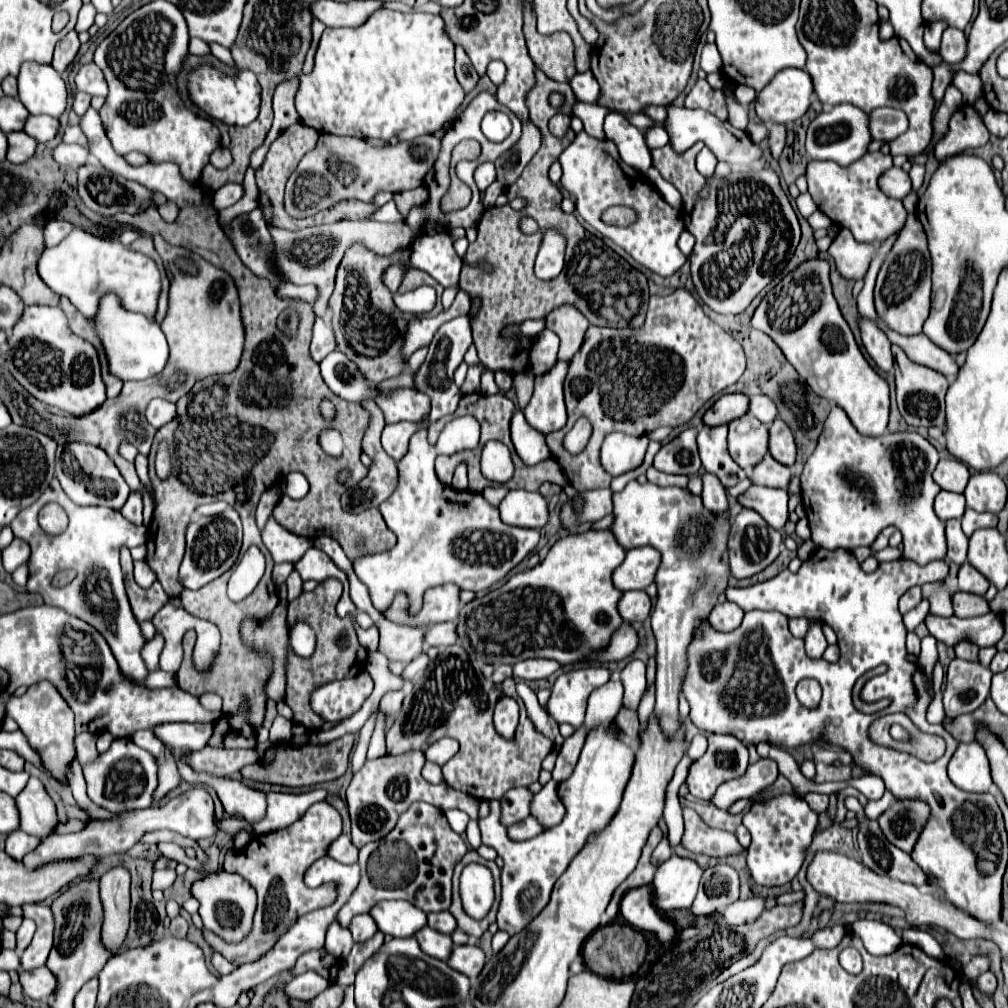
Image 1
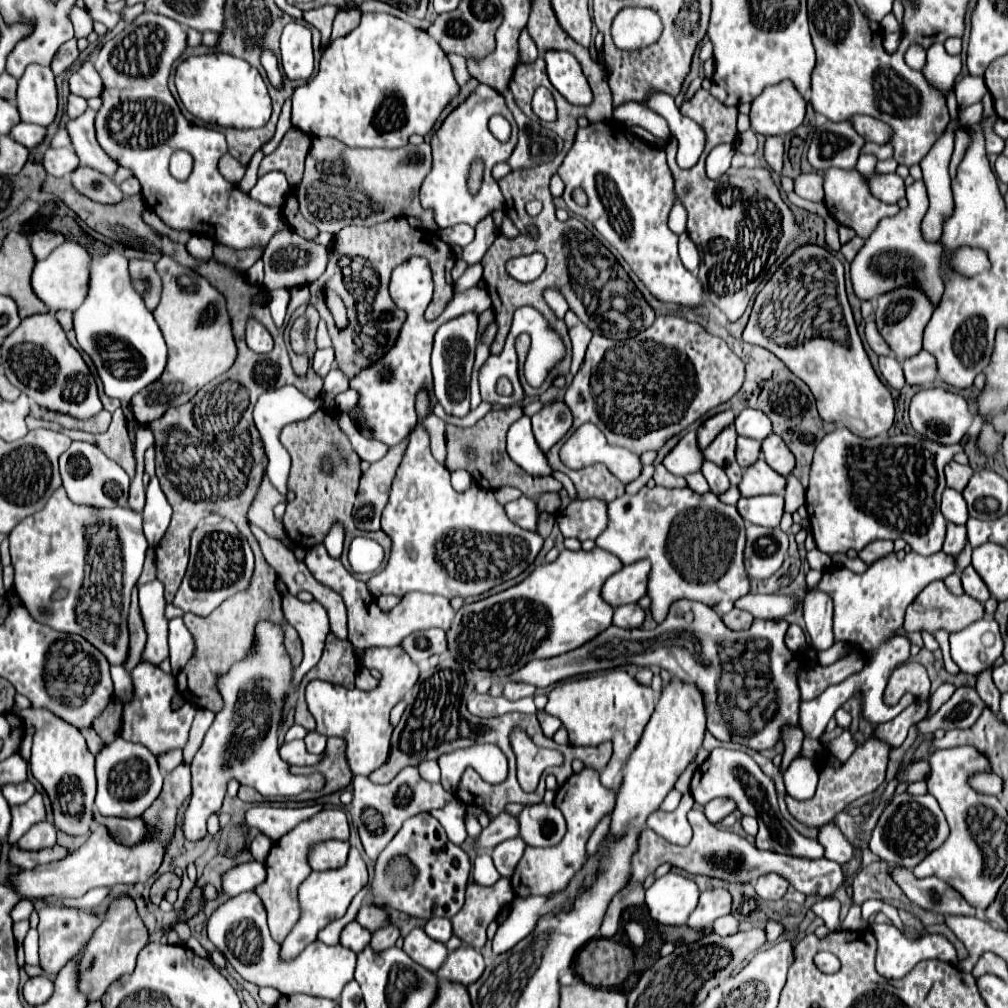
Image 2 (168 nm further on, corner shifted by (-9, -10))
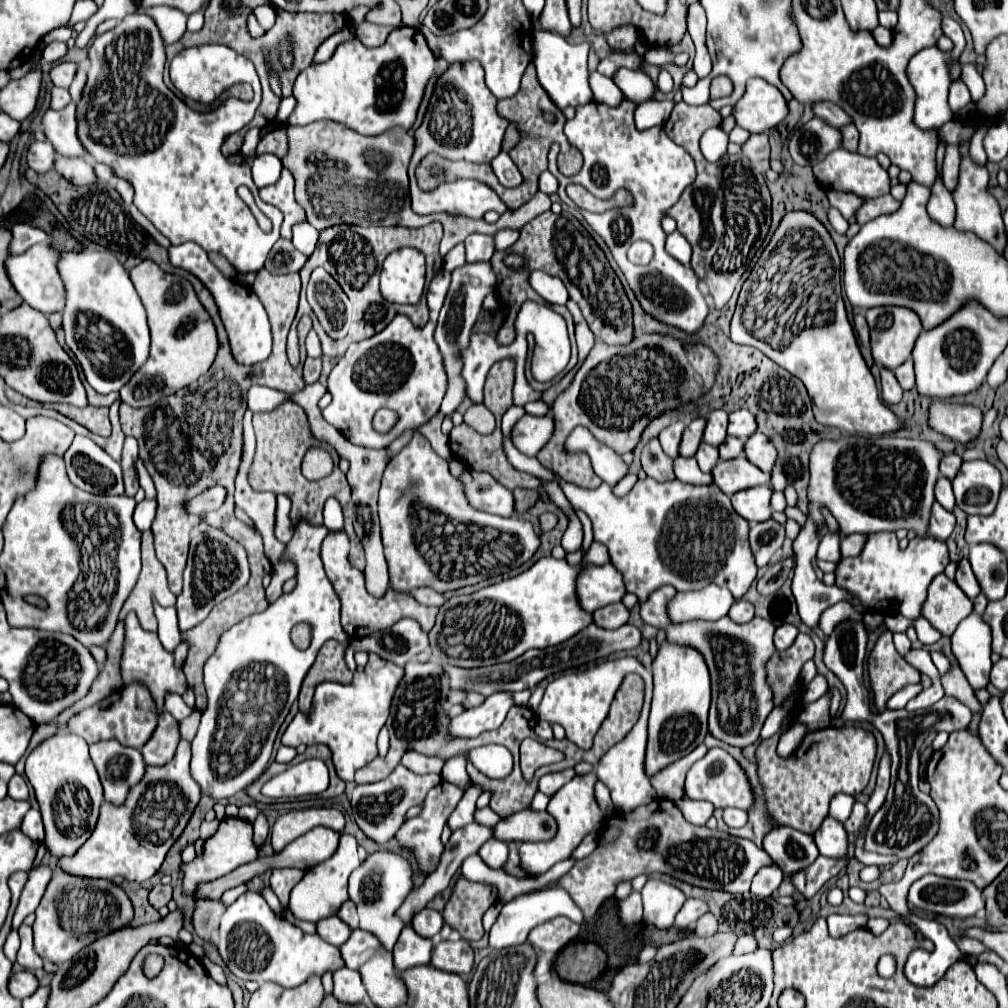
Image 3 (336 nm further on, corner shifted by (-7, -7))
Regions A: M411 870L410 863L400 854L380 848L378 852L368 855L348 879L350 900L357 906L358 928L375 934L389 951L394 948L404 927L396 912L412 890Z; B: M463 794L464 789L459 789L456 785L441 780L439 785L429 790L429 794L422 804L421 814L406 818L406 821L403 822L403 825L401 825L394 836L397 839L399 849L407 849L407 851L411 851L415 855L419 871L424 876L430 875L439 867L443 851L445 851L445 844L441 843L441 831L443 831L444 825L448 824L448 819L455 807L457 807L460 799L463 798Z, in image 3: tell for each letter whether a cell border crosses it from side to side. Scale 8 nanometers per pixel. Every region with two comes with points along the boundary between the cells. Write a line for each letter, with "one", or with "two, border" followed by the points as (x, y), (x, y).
A: one
B: one

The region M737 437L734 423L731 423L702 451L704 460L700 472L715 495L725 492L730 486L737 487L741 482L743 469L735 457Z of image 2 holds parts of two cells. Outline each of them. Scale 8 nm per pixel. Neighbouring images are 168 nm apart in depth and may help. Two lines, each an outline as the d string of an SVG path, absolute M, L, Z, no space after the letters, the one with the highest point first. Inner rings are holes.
M731 423L702 451L704 459L721 466L729 478L730 486L735 487L741 482L743 472L735 457L737 437L734 423Z
M704 459L700 472L703 473L703 477L709 483L710 492L713 492L713 494L718 495L729 489L730 481L727 474L715 462Z

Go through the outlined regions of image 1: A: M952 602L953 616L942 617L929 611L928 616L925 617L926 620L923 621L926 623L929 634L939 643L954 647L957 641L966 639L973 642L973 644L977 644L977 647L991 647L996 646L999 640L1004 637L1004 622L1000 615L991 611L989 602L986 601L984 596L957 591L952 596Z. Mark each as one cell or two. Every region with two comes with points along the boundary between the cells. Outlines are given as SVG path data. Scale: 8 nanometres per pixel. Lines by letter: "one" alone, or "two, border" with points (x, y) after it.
A: two, border (990, 612), (974, 617), (953, 616)

